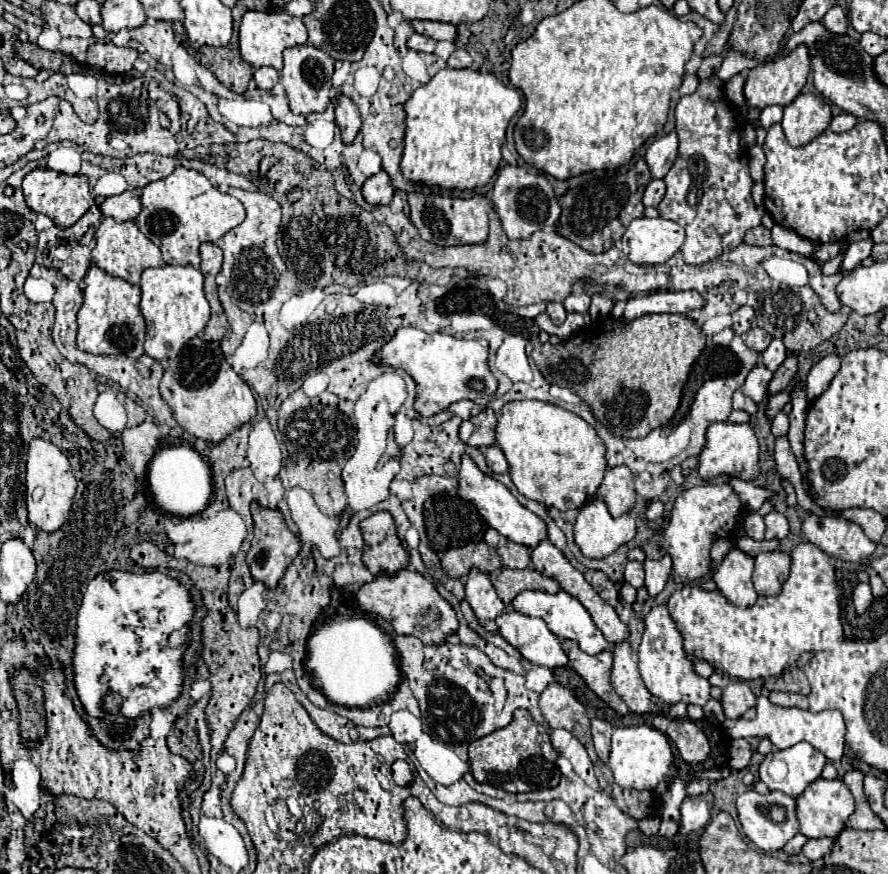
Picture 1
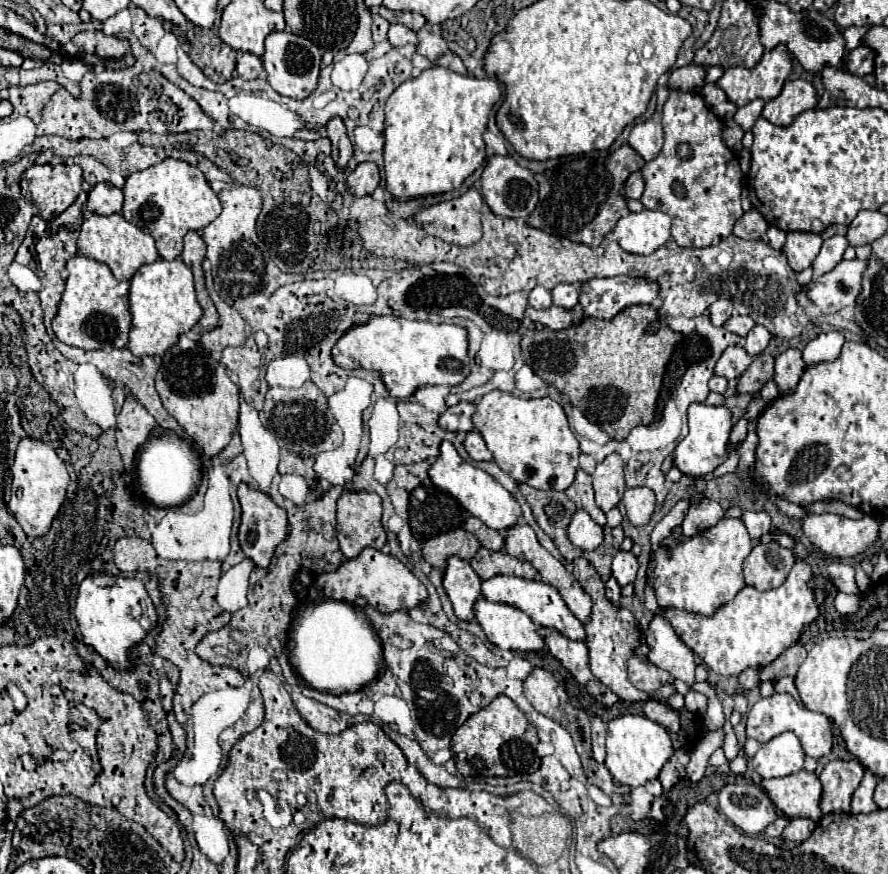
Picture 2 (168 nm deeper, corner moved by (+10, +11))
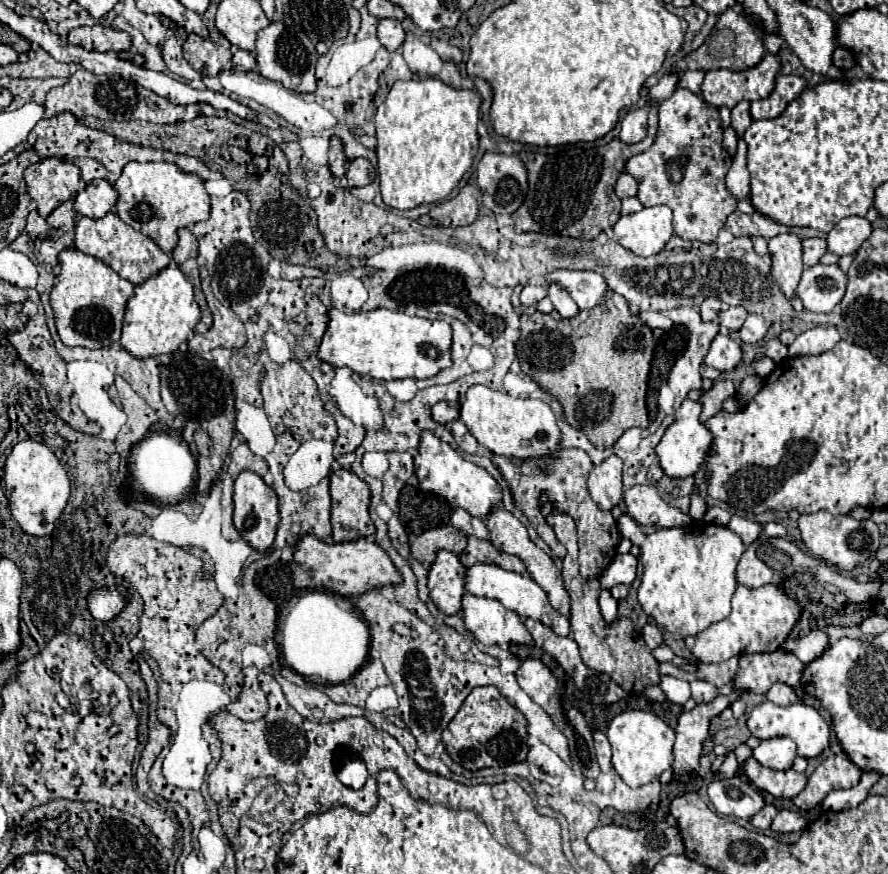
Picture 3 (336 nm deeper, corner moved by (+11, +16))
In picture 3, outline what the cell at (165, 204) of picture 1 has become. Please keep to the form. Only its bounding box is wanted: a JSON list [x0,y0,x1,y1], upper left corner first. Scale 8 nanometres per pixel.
[116,162,210,252]

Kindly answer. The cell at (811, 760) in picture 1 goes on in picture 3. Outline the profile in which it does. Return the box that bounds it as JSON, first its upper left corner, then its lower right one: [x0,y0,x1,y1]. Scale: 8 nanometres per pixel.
[754,736,796,770]

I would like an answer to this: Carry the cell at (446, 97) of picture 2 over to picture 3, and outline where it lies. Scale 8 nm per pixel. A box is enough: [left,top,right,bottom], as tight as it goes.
[376,78,482,210]

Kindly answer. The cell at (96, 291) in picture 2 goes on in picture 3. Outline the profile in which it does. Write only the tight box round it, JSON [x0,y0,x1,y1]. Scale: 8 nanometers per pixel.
[50,248,134,348]

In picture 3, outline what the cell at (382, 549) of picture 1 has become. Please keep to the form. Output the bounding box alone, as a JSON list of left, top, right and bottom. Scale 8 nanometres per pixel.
[330,468,376,542]

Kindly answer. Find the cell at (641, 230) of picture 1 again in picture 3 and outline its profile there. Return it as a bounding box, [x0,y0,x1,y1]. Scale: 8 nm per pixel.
[614,206,672,256]

